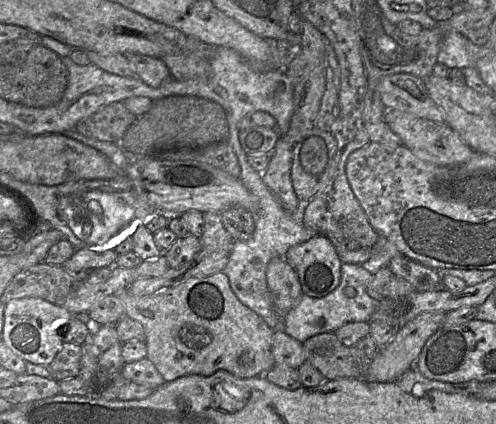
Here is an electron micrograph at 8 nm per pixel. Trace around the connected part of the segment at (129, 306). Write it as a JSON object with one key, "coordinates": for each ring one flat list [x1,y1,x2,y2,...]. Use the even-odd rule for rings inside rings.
{"coordinates":[[224,272,201,278,189,278,143,296,134,296,126,288,115,295,123,303,124,315,143,326,147,346,146,358,153,363,164,381,172,381,191,374,209,376,218,370,225,370,239,378,250,378,264,376,274,366,272,354,274,330,257,313,239,301]]}

